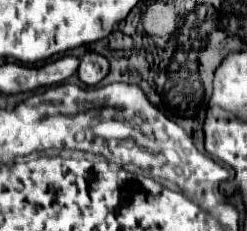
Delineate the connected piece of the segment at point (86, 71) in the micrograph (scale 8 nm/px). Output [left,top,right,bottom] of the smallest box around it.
[78,52,108,86]

